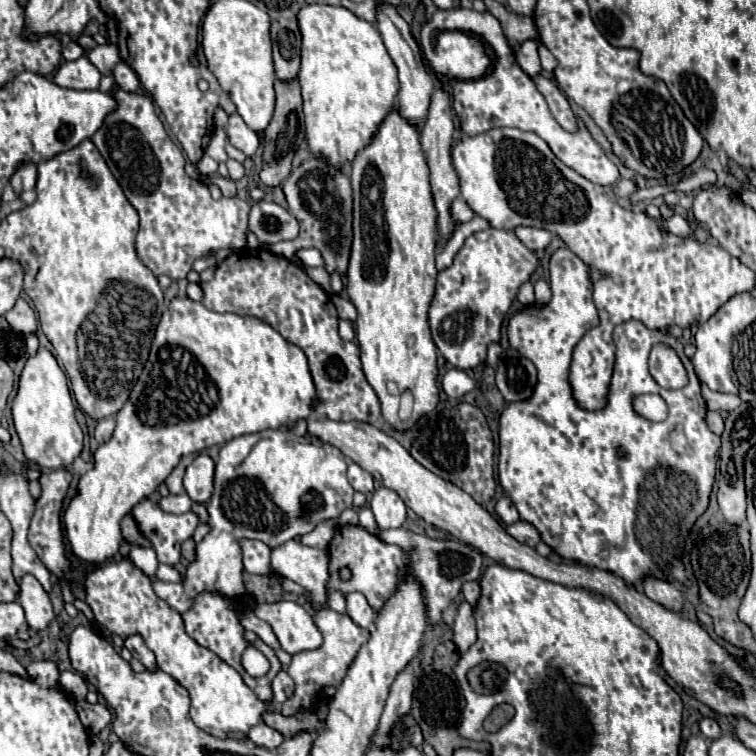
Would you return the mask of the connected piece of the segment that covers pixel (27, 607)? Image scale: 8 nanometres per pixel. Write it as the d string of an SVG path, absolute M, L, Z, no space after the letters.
M26 574L26 578L22 578L20 582L18 602L24 608L26 622L32 630L44 630L54 620L52 602L46 590L42 590L42 586L38 586L38 580L30 578L30 574Z

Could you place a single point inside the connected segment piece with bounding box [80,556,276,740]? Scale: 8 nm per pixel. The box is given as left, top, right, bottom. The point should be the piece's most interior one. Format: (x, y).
(120, 595)

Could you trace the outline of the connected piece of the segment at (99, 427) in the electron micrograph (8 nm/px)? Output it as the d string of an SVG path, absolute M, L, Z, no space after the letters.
M102 418L102 422L96 422L96 440L102 444L102 442L108 442L112 438L112 432L114 432L114 418Z

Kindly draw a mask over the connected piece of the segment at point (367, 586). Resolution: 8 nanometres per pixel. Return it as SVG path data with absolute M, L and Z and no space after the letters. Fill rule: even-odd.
M340 526L330 542L330 582L328 590L342 590L344 594L348 592L362 592L368 604L378 612L388 598L392 598L400 586L400 582L406 576L408 558L400 546L386 544L374 534L366 532L360 526ZM348 568L352 572L350 580L340 578L340 570Z

